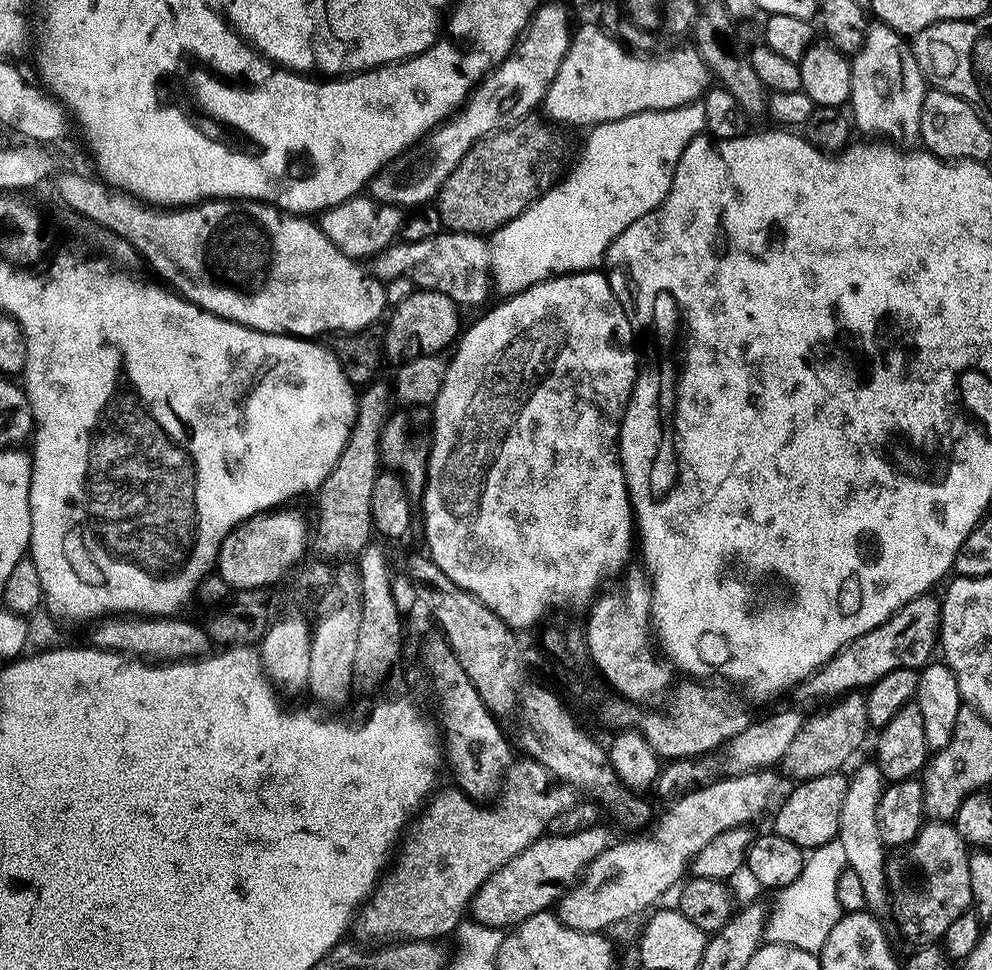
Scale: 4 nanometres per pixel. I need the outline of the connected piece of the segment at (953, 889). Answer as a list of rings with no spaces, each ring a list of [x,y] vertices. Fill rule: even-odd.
[[[936,818],[925,823],[917,834],[915,840],[911,842],[908,856],[912,859],[912,868],[916,873],[905,882],[900,888],[900,893],[895,893],[894,906],[900,910],[900,918],[908,927],[908,932],[916,936],[921,932],[929,941],[939,941],[945,934],[947,927],[950,926],[961,912],[965,911],[972,904],[972,894],[970,888],[970,845],[965,840],[963,834],[956,828],[955,823],[949,822],[944,818]]]

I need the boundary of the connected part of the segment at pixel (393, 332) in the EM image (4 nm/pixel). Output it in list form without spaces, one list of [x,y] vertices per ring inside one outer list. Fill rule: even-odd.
[[[433,288],[412,290],[409,296],[404,297],[396,306],[393,305],[391,312],[383,329],[383,353],[394,364],[401,364],[419,356],[443,353],[443,348],[451,349],[455,345],[462,331],[461,305],[455,304],[444,292]]]

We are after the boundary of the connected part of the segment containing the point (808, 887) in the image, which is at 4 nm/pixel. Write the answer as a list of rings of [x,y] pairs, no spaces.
[[[839,838],[813,847],[804,861],[804,869],[794,882],[783,885],[775,893],[772,912],[766,916],[766,936],[778,944],[791,944],[807,952],[819,953],[827,935],[840,920],[842,909],[835,894],[839,872],[847,865],[846,849]]]

